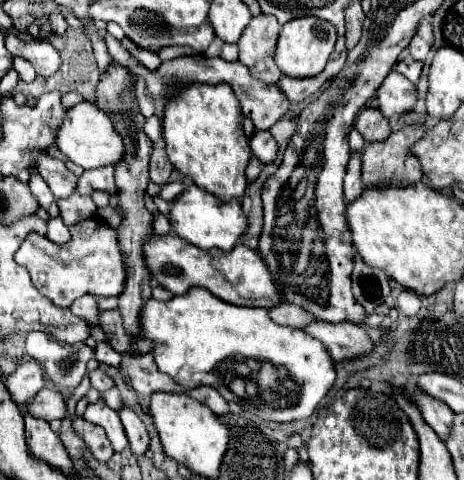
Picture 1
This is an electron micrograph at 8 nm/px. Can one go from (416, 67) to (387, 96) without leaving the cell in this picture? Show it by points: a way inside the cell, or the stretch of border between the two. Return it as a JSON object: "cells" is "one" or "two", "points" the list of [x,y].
{"cells":"two","points":[[393,69],[396,70],[396,72],[403,74],[410,82],[413,82],[416,85]]}

